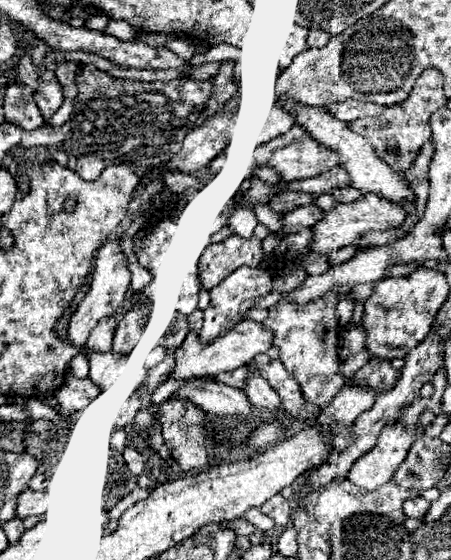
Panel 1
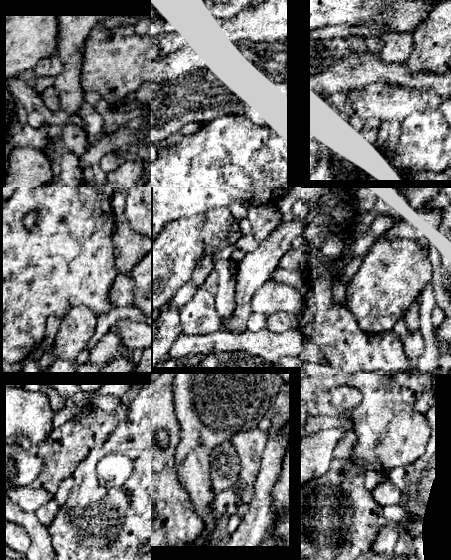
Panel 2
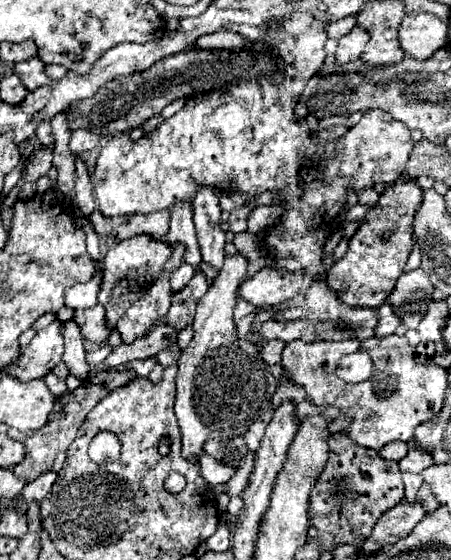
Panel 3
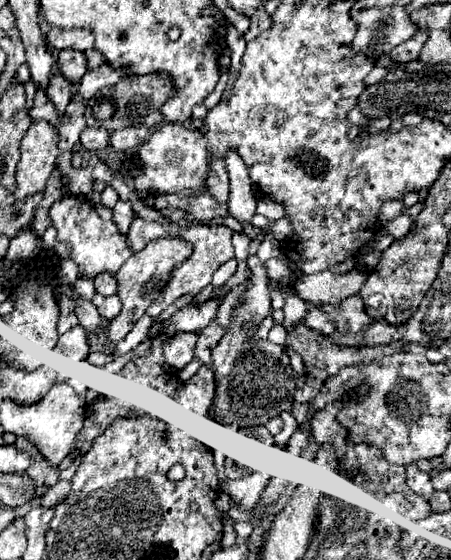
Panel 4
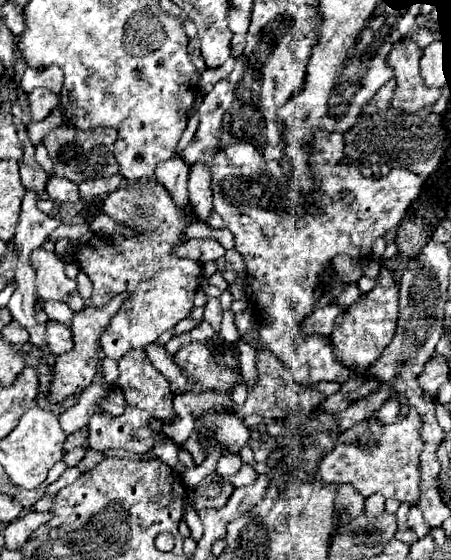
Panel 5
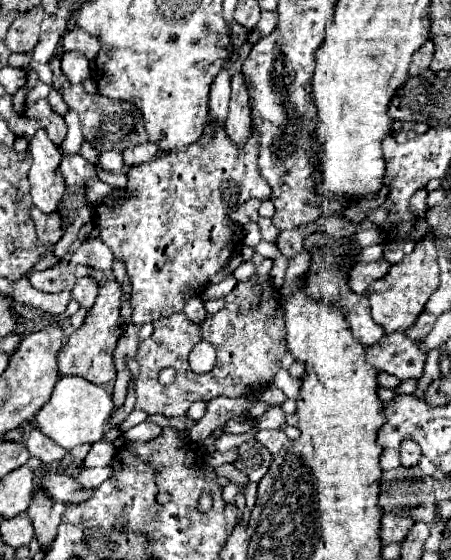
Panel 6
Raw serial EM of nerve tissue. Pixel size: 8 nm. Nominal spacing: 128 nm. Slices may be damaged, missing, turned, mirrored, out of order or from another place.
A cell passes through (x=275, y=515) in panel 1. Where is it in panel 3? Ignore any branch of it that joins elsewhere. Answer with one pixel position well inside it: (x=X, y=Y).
(x=253, y=438)

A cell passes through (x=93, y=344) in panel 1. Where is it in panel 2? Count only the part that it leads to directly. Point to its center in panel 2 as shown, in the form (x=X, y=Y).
(x=130, y=247)

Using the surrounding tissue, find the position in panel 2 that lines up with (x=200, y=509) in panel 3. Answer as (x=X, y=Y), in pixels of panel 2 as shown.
(x=192, y=508)

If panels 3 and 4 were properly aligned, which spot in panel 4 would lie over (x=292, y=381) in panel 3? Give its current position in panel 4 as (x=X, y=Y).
(x=317, y=384)

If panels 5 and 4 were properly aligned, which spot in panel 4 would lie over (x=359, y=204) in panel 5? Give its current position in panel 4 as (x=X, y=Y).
(x=398, y=153)

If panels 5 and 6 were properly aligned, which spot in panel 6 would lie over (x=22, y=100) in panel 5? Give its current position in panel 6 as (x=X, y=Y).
(x=53, y=66)

